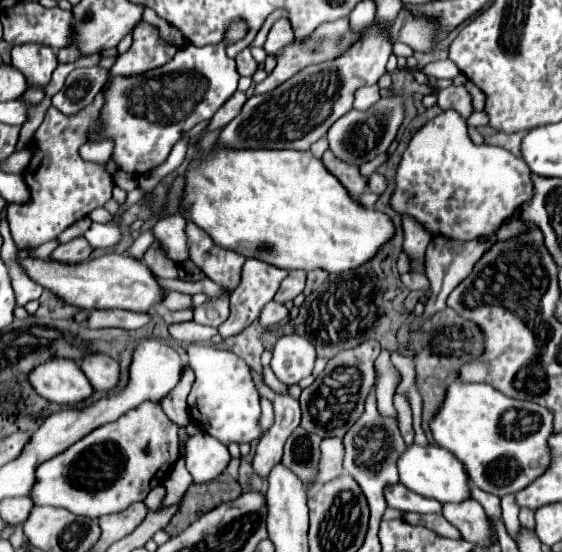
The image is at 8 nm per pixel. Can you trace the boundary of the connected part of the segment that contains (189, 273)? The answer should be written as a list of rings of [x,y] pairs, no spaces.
[[[188,260],[188,262],[184,262],[184,264],[178,264],[178,278],[198,282],[198,280],[202,280],[202,278],[206,278],[206,276]]]

